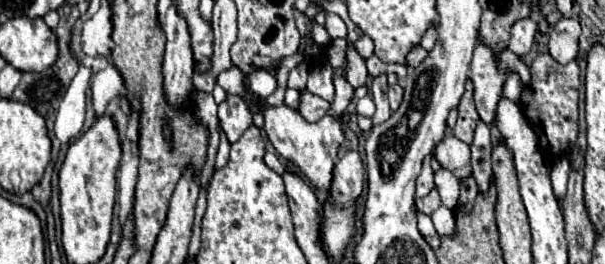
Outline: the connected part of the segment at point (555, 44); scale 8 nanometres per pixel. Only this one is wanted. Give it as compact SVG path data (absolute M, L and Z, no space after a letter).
M561 19L549 39L549 53L559 63L569 63L577 53L577 39L581 35L581 25L577 19Z

